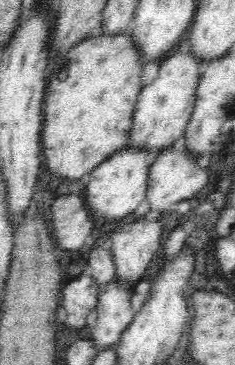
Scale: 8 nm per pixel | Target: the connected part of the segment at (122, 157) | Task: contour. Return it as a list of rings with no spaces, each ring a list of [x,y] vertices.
[[[138,149],[123,150],[105,159],[97,169],[90,174],[90,182],[83,190],[84,205],[91,218],[103,223],[120,224],[123,219],[129,218],[146,199],[146,185],[148,178],[146,153]]]

